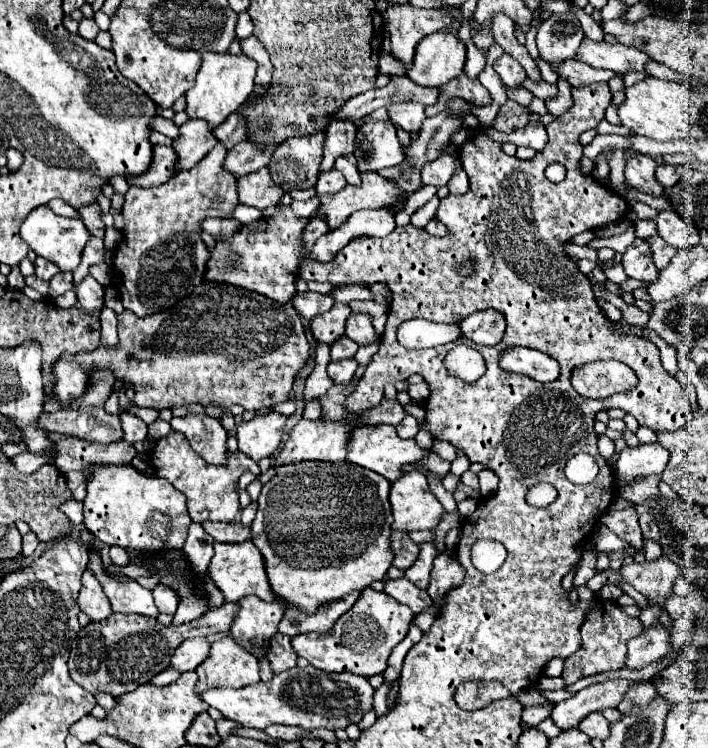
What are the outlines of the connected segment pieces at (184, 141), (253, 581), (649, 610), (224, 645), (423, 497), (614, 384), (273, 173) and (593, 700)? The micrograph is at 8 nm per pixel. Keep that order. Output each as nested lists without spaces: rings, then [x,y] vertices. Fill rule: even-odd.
[[[186,121],[180,127],[178,139],[174,139],[172,143],[178,155],[176,173],[192,169],[196,163],[200,163],[206,157],[206,153],[210,153],[214,145],[216,145],[216,139],[212,131],[206,129],[206,125],[202,125],[200,121]]]
[[[242,541],[242,543],[214,543],[214,557],[210,561],[210,577],[214,577],[214,585],[224,595],[224,601],[238,601],[246,595],[256,595],[262,601],[278,601],[274,593],[270,593],[270,585],[266,581],[266,569],[260,551],[252,541]]]
[[[660,557],[654,563],[646,561],[646,563],[632,563],[622,567],[624,581],[634,585],[642,595],[650,597],[654,603],[642,609],[640,613],[644,629],[650,629],[650,625],[658,623],[664,601],[672,593],[672,585],[678,575],[680,575],[678,565],[674,565],[672,561],[666,561],[666,557]]]
[[[224,637],[212,643],[210,657],[198,665],[198,683],[196,693],[204,693],[212,687],[232,687],[240,689],[260,681],[258,659],[236,645],[232,637]]]
[[[408,471],[402,477],[398,477],[392,487],[390,487],[390,505],[392,505],[392,515],[394,523],[392,529],[398,531],[418,531],[418,529],[434,529],[444,513],[444,507],[440,501],[432,495],[426,477],[420,471]]]
[[[596,361],[594,365],[582,365],[582,367],[574,369],[572,385],[584,397],[606,399],[606,397],[610,397],[614,393],[634,389],[638,385],[638,379],[636,379],[636,373],[628,365],[622,365],[620,361]]]
[[[324,135],[294,137],[276,147],[270,159],[270,177],[284,191],[314,187],[320,173]]]
[[[614,679],[614,681],[590,685],[582,691],[578,691],[576,695],[572,695],[568,701],[556,703],[550,717],[562,731],[566,731],[570,727],[578,727],[578,723],[586,715],[590,715],[594,711],[602,711],[606,707],[616,707],[630,685],[632,685],[632,681],[628,681],[628,679]]]

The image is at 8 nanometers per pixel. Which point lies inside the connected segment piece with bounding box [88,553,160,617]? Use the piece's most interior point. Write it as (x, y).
(130, 597)

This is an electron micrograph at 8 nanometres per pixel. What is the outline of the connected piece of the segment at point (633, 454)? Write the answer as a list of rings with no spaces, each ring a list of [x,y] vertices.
[[[648,443],[638,447],[624,447],[618,457],[618,475],[632,481],[638,475],[662,475],[666,469],[668,453],[660,443]]]

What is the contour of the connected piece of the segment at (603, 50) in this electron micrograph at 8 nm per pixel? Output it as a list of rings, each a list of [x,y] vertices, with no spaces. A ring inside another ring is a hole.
[[[584,39],[576,53],[578,61],[584,61],[592,67],[610,69],[614,73],[630,73],[630,71],[644,71],[644,65],[650,57],[638,49],[630,49],[620,43],[606,43],[606,41],[590,41]]]

